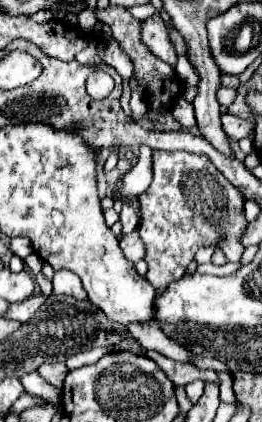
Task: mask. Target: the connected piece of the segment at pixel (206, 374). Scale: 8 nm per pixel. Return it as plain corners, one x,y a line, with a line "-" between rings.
158,354
158,366
164,370
164,374
176,384
176,386
186,386
194,380
202,380
204,382
213,382
219,385
220,380
217,372
212,369
200,369
194,364
182,364
176,360
170,360
162,354

